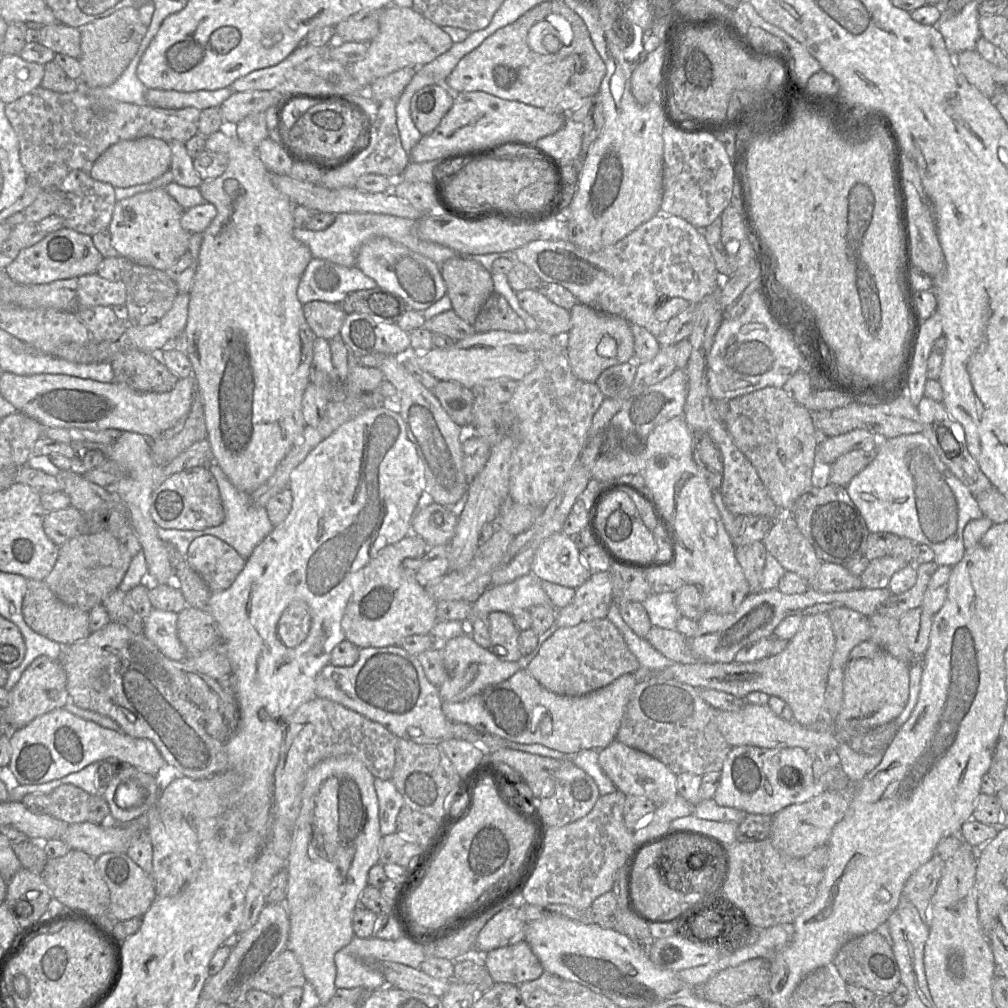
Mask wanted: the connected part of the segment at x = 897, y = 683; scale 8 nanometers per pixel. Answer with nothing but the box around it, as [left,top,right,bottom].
[835,641,910,729]

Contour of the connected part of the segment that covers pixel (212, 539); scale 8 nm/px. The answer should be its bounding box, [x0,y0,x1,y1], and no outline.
[186,535,246,593]

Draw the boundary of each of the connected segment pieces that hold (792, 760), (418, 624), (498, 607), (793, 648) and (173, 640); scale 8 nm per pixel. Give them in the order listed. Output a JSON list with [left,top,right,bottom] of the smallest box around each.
[[713,746,819,815],[341,530,438,649],[464,572,552,634],[633,613,835,727],[144,608,190,661]]

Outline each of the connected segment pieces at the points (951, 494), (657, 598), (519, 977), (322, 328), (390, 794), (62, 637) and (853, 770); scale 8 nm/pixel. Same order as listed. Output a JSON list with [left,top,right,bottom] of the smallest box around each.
[[846,433,984,567],[642,593,682,630],[485,940,545,986],[303,300,346,340],[374,779,405,836],[21,579,91,647],[837,742,885,783]]

